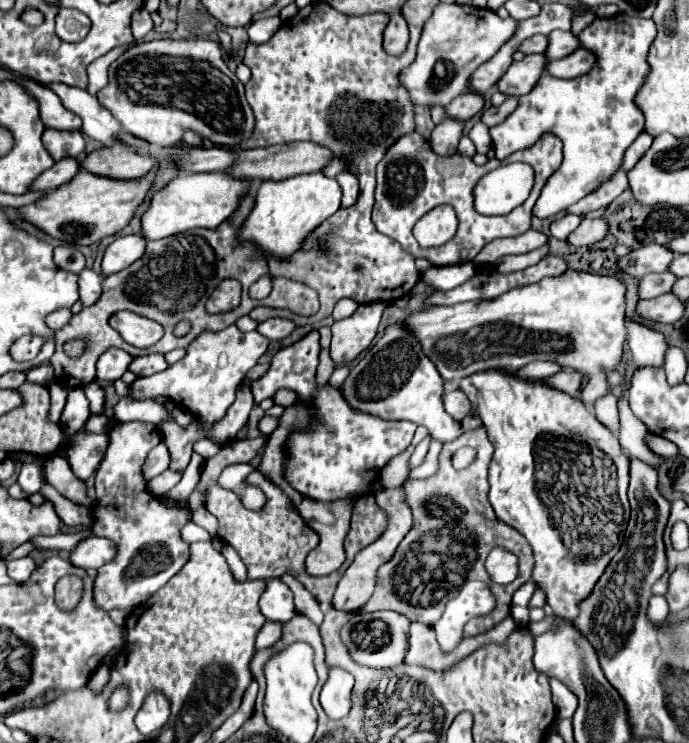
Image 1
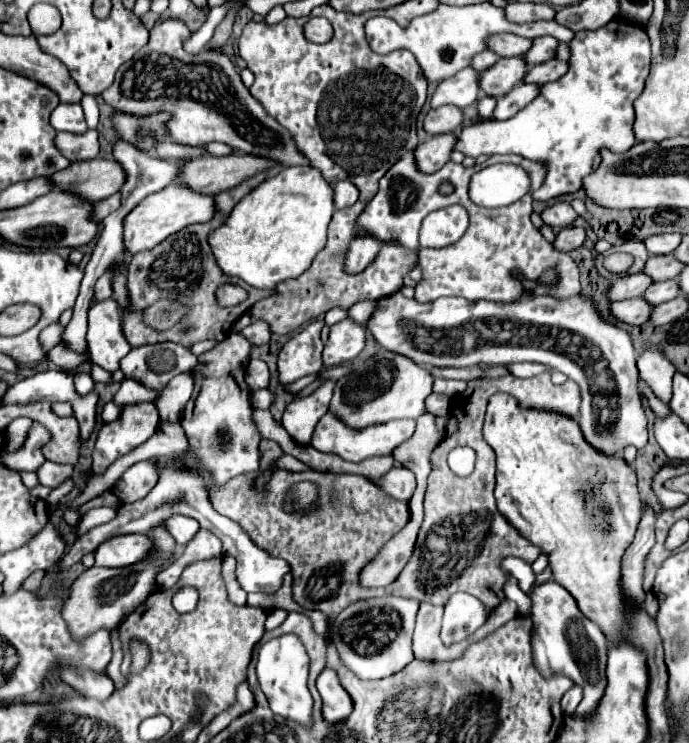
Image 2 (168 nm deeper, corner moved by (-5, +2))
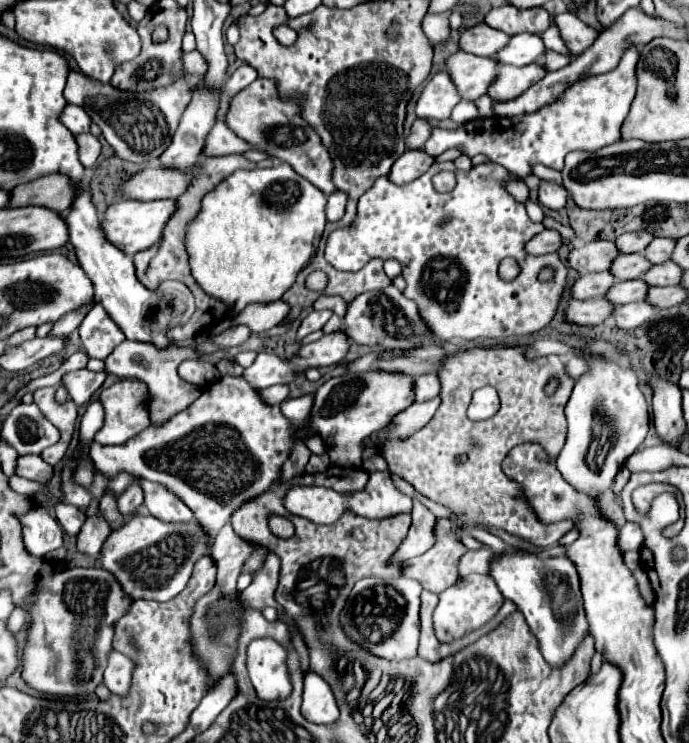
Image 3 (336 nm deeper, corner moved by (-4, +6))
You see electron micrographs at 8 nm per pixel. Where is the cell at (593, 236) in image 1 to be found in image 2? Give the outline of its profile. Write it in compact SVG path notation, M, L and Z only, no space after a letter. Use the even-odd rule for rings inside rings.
M569 226L569 228L563 228L555 236L553 248L555 250L561 250L561 252L571 252L571 250L579 248L583 242L585 242L585 230L583 228L577 228L577 226Z

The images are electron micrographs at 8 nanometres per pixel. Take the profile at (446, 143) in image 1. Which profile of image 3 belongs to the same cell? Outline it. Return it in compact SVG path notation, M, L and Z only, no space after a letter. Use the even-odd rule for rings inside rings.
M406 150L392 166L390 170L390 180L396 184L406 184L416 178L420 178L432 164L434 156L426 154L424 150Z

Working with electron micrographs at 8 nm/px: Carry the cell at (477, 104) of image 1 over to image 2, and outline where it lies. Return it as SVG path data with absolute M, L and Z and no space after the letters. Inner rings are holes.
M443 106L439 110L429 110L423 122L423 128L427 134L437 136L437 134L447 134L453 132L463 120L461 110L455 110L453 106Z

